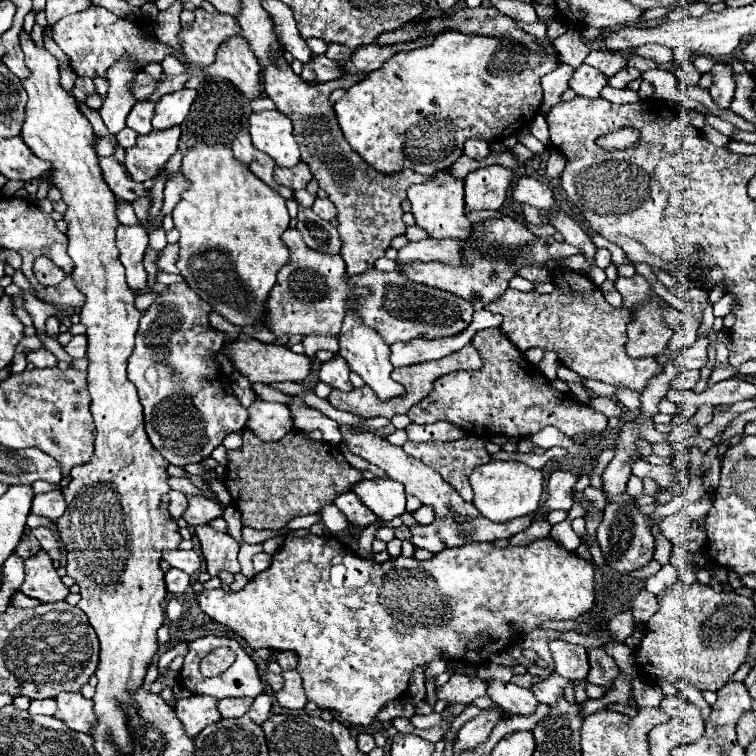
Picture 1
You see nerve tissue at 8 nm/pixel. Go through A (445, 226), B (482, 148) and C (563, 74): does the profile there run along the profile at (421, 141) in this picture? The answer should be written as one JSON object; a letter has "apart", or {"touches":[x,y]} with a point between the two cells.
{"A":{"touches":[439,171]},"B":{"touches":[474,137]},"C":{"touches":[541,86]}}

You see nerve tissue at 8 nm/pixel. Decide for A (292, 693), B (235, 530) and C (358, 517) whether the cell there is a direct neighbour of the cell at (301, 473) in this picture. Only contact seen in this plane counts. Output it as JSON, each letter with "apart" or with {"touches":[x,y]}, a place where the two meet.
{"A":"apart","B":{"touches":[240,513]},"C":{"touches":[341,494]}}

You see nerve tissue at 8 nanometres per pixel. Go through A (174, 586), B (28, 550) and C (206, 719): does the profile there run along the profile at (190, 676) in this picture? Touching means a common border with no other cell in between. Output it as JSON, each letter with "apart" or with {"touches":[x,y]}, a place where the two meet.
{"A":"apart","B":"apart","C":{"touches":[207,695]}}

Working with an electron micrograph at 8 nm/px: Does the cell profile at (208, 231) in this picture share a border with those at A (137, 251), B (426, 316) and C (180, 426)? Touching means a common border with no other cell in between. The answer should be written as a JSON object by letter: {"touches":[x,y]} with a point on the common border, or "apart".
{"A":"apart","B":{"touches":[277,273]},"C":{"touches":[199,295]}}

